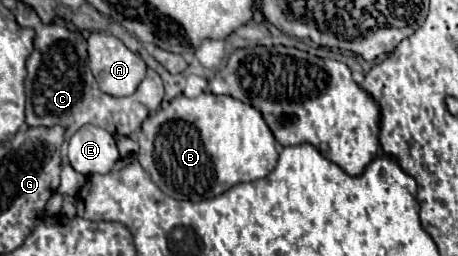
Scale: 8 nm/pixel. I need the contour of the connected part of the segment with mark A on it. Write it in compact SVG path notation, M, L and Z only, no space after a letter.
M93 32L87 38L87 44L89 44L89 66L91 66L91 72L95 74L95 78L99 80L99 88L111 96L133 94L135 88L139 86L139 82L147 74L147 64L137 54L133 54L119 38L111 36L107 32Z

